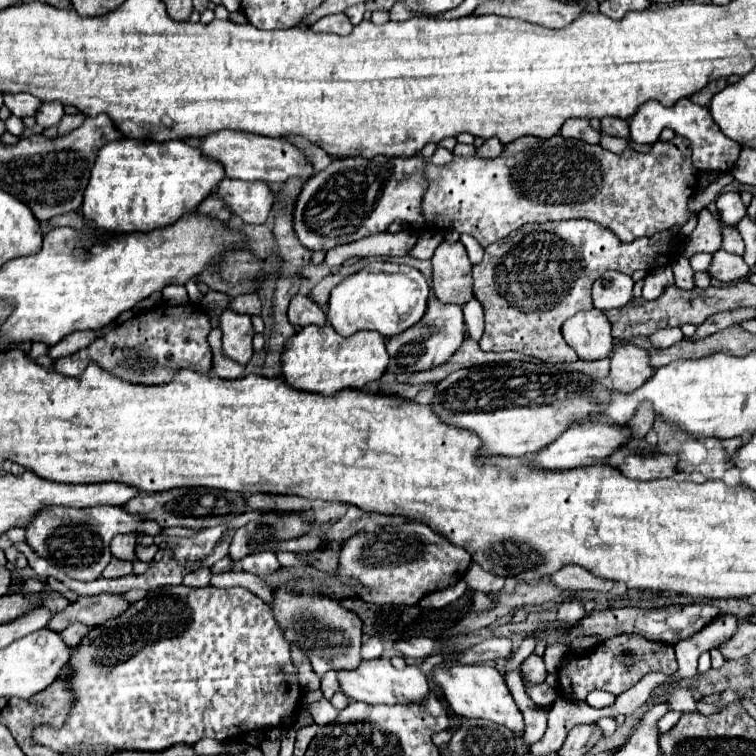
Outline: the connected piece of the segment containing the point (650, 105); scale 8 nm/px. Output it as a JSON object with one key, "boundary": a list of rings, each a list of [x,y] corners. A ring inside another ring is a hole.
{"boundary":[[[679,99],[671,107],[665,107],[665,105],[657,103],[657,101],[647,101],[629,119],[629,129],[631,129],[631,141],[635,141],[635,143],[655,143],[663,129],[671,129],[677,135],[689,139],[691,147],[693,147],[693,165],[699,171],[729,173],[731,167],[735,165],[739,153],[741,153],[741,147],[735,145],[735,141],[731,141],[729,137],[725,137],[721,133],[721,129],[717,129],[715,121],[711,119],[709,109],[699,107],[699,105],[691,103],[689,99]]]}

